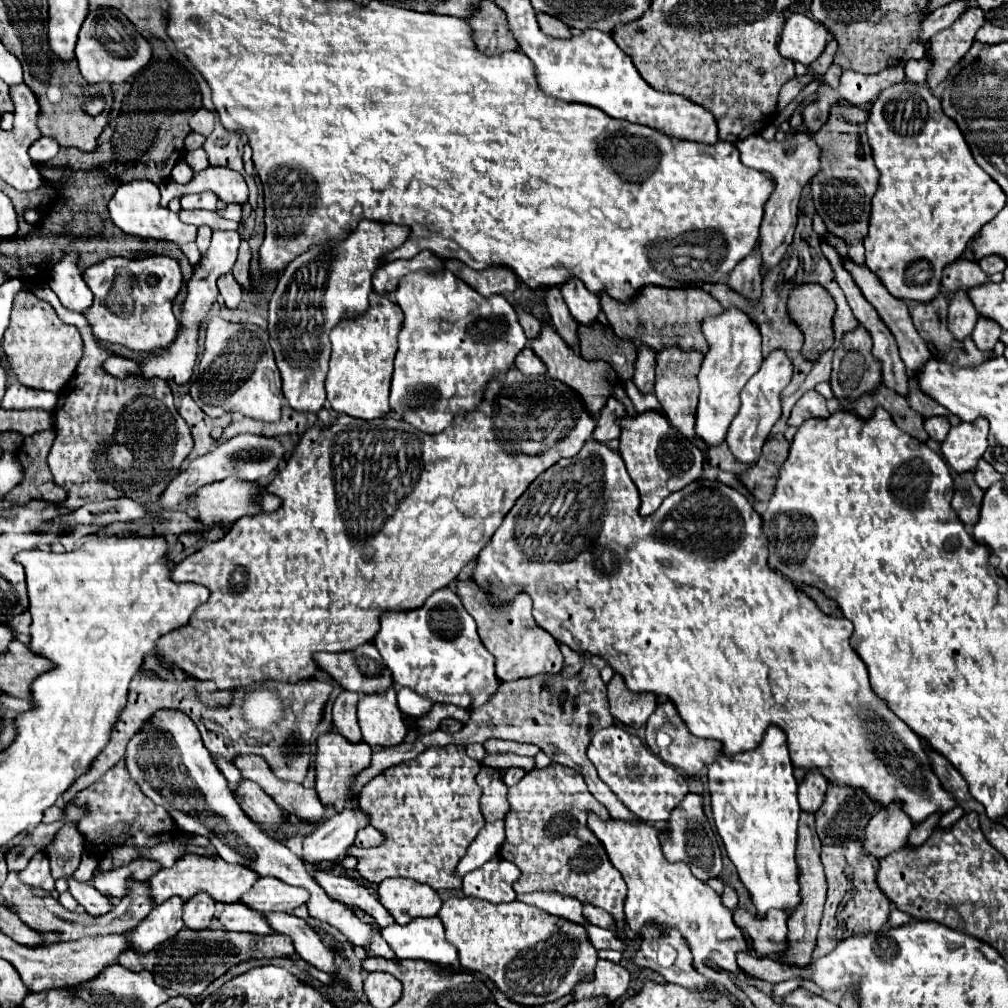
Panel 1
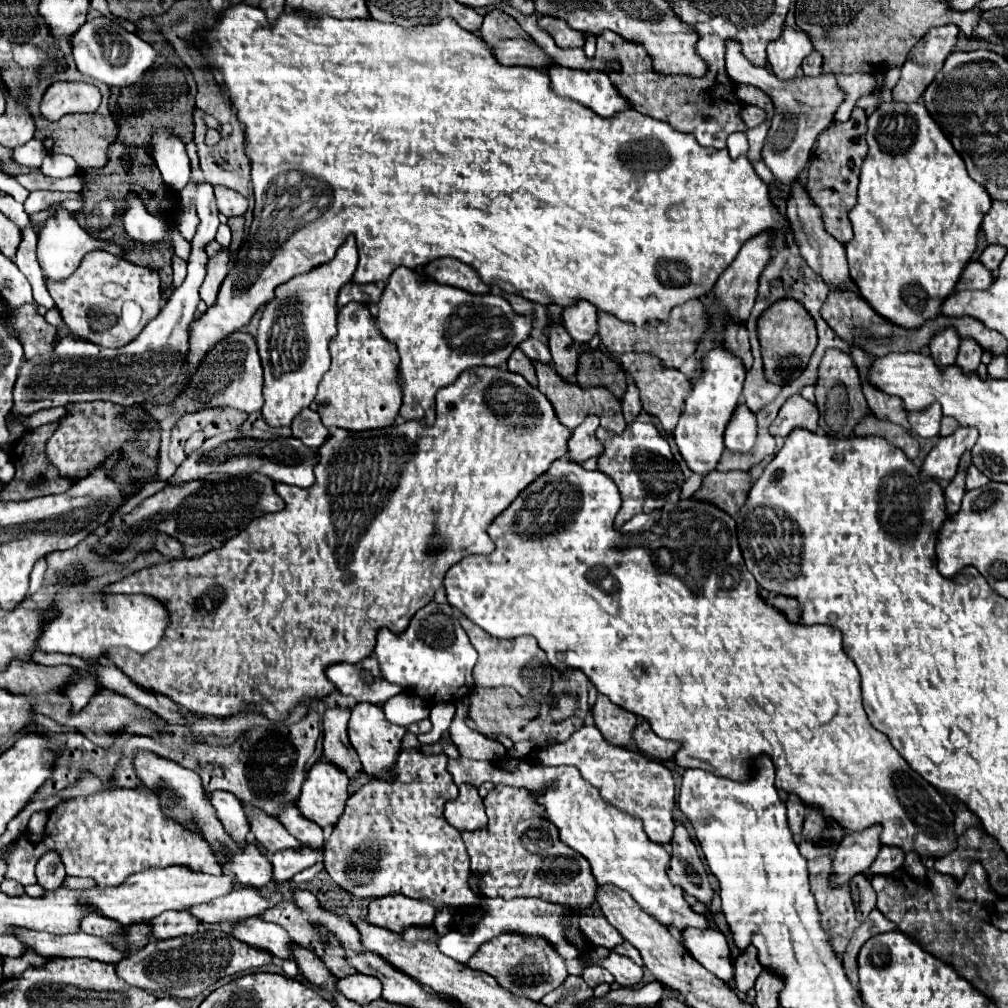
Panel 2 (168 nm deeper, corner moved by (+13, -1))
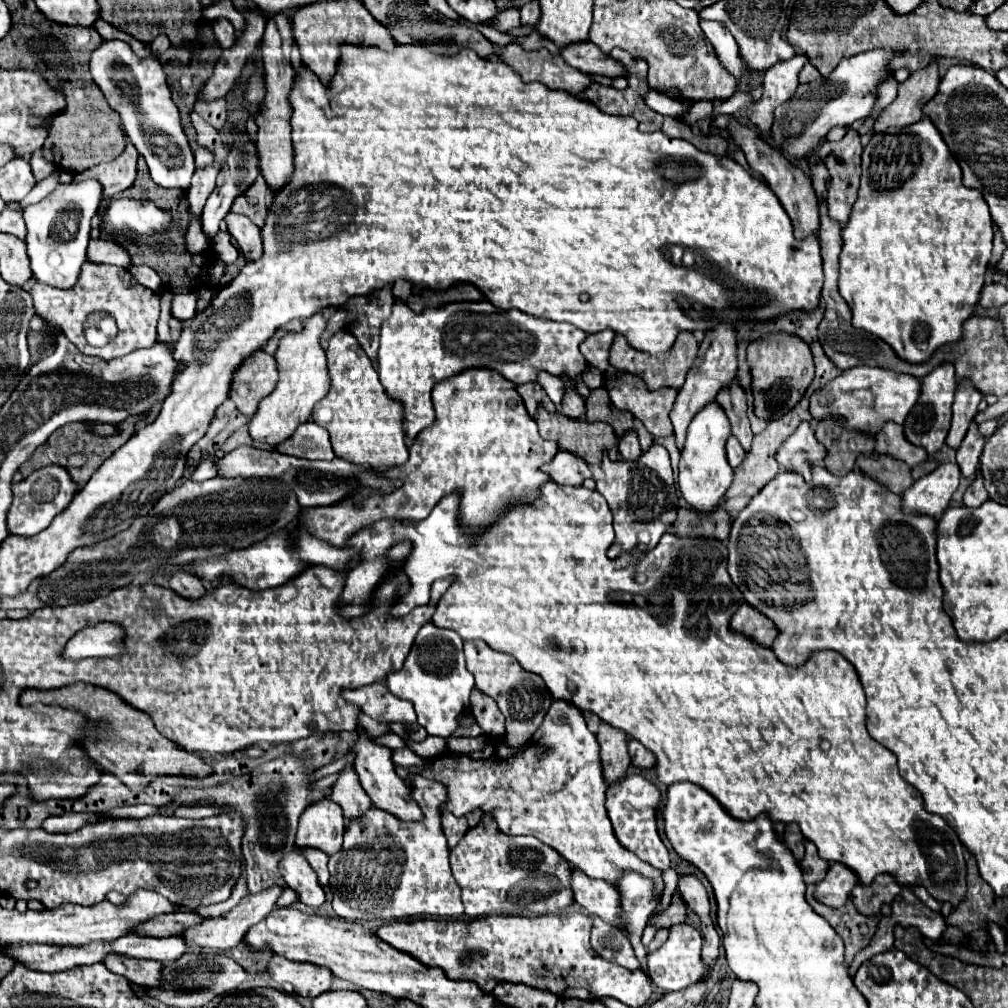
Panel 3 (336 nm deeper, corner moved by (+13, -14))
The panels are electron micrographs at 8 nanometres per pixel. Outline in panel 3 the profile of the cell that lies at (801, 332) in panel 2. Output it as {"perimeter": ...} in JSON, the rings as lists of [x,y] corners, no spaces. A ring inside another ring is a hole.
{"perimeter":[[[786,333],[766,335],[748,345],[748,367],[752,377],[752,393],[754,393],[754,413],[758,419],[770,421],[788,413],[806,393],[810,381],[814,379],[814,361],[810,347]]]}

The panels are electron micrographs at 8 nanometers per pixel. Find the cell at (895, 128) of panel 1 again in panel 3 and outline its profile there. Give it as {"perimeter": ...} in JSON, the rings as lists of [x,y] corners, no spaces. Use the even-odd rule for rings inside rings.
{"perimeter":[[[928,117],[920,119],[918,123],[914,123],[910,127],[904,127],[896,135],[882,135],[882,133],[872,135],[870,143],[866,145],[866,149],[862,153],[862,175],[860,175],[858,199],[852,207],[846,227],[842,229],[838,287],[840,287],[840,295],[846,299],[846,303],[852,309],[852,325],[856,329],[864,329],[864,331],[870,331],[872,335],[882,337],[900,359],[914,363],[914,365],[926,363],[926,359],[930,359],[930,355],[938,347],[942,347],[946,343],[956,343],[962,339],[962,325],[966,319],[970,319],[974,315],[974,307],[978,305],[978,295],[984,287],[984,275],[986,275],[988,261],[990,261],[992,239],[994,239],[994,229],[992,229],[992,217],[988,211],[988,203],[984,201],[982,193],[978,193],[976,189],[964,187],[962,171],[960,171],[954,155],[950,155],[950,149],[946,147],[940,131],[934,127],[934,123]]]}

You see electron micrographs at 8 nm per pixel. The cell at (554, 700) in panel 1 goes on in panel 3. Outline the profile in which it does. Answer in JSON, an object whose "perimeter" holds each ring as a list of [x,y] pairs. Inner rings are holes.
{"perimeter":[[[474,687],[470,705],[472,705],[472,715],[474,715],[476,723],[484,729],[486,735],[492,735],[492,737],[504,735],[504,717],[492,697],[484,695],[482,691],[476,691],[476,687]]]}

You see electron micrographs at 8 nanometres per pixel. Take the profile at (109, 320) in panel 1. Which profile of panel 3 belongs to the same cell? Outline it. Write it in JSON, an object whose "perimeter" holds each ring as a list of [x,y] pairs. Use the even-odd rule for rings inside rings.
{"perimeter":[[[86,263],[80,271],[76,287],[54,289],[46,283],[36,281],[30,291],[32,291],[30,295],[34,299],[36,315],[50,329],[60,329],[68,337],[68,341],[72,341],[84,355],[92,355],[92,357],[110,361],[116,357],[124,357],[130,351],[152,347],[156,343],[156,323],[158,323],[158,315],[160,315],[160,299],[156,297],[154,291],[136,283],[136,279],[126,269],[120,269],[114,265]],[[90,313],[108,313],[108,320],[111,323],[107,325],[112,324],[113,331],[114,324],[118,323],[118,335],[103,332],[103,326],[88,326],[99,330],[99,334],[96,332],[95,334],[84,334],[84,327],[86,327]]]}

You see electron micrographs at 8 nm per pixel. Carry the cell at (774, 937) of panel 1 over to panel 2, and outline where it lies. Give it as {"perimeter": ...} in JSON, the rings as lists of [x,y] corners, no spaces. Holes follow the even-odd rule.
{"perimeter":[[[750,946],[750,950],[742,950],[742,954],[736,956],[734,968],[736,968],[736,974],[734,974],[736,990],[740,992],[750,990],[762,970],[762,964],[758,962],[758,952],[754,950],[754,946]]]}

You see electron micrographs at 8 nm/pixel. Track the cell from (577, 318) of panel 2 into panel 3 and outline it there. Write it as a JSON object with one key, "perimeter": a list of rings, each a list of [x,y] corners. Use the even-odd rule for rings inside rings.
{"perimeter":[[[606,329],[602,333],[594,333],[594,335],[588,335],[586,341],[580,345],[580,351],[582,355],[586,357],[586,361],[600,369],[602,373],[606,373],[606,369],[610,367],[610,361],[608,361],[608,353],[610,353],[610,347],[614,343],[614,337],[616,333]]]}

